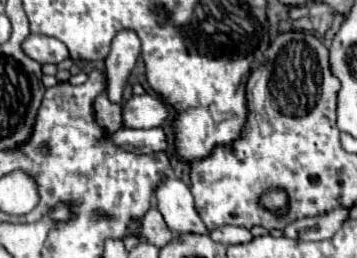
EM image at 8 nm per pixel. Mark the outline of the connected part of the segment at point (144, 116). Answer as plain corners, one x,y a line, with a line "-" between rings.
132,95
122,103
122,127
128,129
152,129
160,127
166,119
168,109
162,99
144,95

